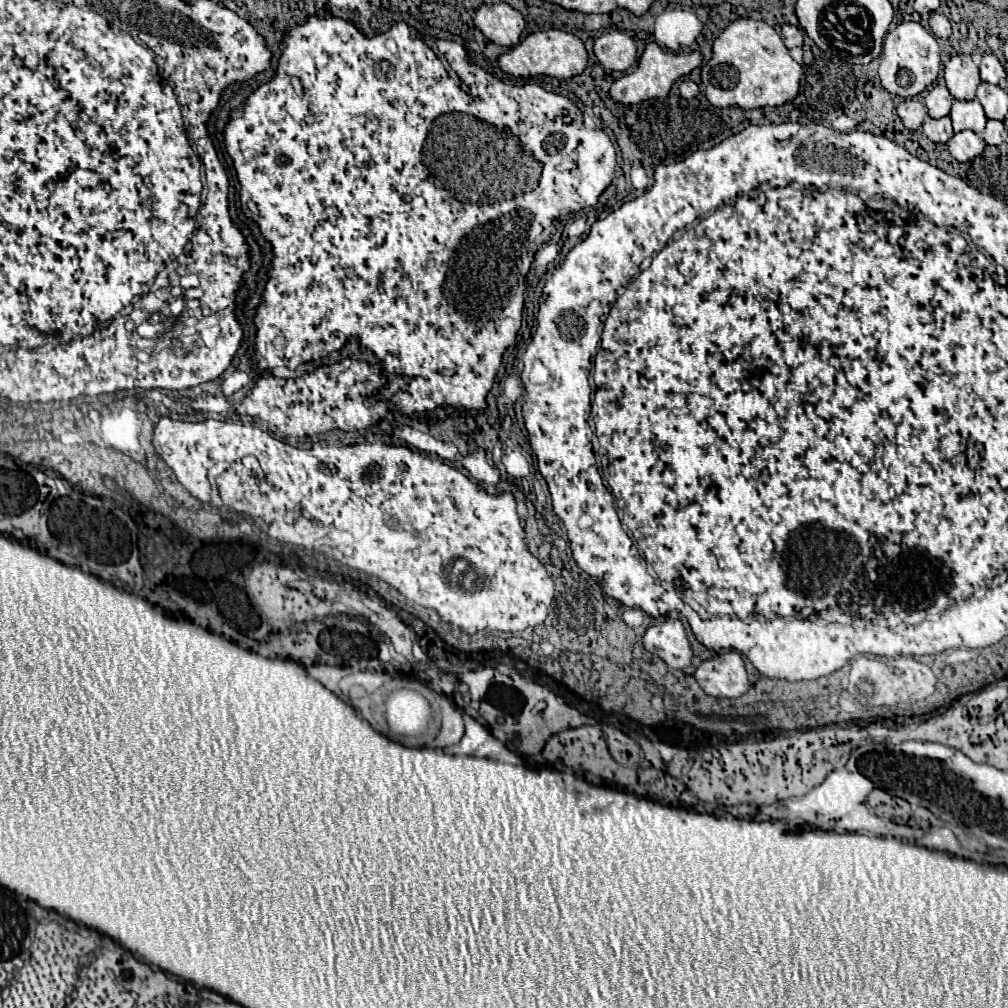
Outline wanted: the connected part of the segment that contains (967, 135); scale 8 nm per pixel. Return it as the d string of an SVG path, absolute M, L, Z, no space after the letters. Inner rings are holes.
M962 130L962 132L954 134L946 146L948 146L948 152L952 154L952 158L956 158L958 162L968 162L968 160L980 156L986 148L984 140L978 138L976 134L972 134L970 130Z

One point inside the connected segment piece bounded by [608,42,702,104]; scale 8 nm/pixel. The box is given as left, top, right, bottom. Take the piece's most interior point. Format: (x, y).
(657, 70)

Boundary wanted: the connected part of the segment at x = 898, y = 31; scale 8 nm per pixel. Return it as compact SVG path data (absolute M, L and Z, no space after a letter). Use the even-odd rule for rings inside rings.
M902 22L886 34L884 50L880 56L880 82L892 94L900 98L914 98L922 94L940 72L940 48L936 38L926 32L918 22Z

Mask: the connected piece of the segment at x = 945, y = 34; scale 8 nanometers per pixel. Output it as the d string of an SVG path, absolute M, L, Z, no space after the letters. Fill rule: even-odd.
M936 12L930 16L930 28L932 28L934 36L938 36L938 38L950 38L950 34L952 34L948 18L942 14L936 14Z

